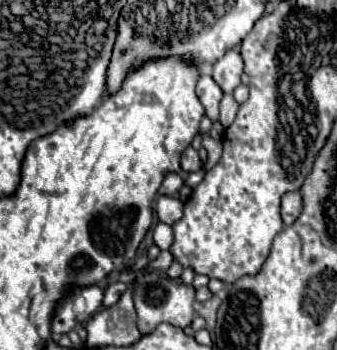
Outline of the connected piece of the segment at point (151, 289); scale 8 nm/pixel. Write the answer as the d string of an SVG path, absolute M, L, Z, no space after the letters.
M162 270L146 272L146 274L140 274L136 280L134 304L136 304L136 312L138 312L138 330L142 334L150 334L162 322L168 322L178 328L186 328L186 326L190 326L190 322L194 318L194 308L192 308L194 288L184 286L180 280L170 280L166 276L166 272L162 272Z

